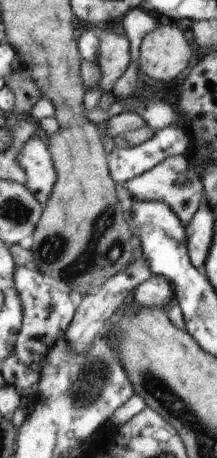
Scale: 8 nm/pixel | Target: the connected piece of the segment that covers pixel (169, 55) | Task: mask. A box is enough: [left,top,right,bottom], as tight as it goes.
[139,21,191,82]

